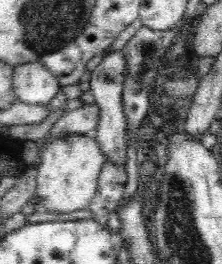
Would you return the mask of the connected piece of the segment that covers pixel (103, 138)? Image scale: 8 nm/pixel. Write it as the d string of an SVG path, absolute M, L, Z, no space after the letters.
M122 51L107 53L102 57L102 62L87 74L86 88L95 98L95 103L100 107L100 122L98 122L95 140L100 146L104 156L112 159L118 165L126 165L126 117L123 113L123 87L127 80L127 61Z

